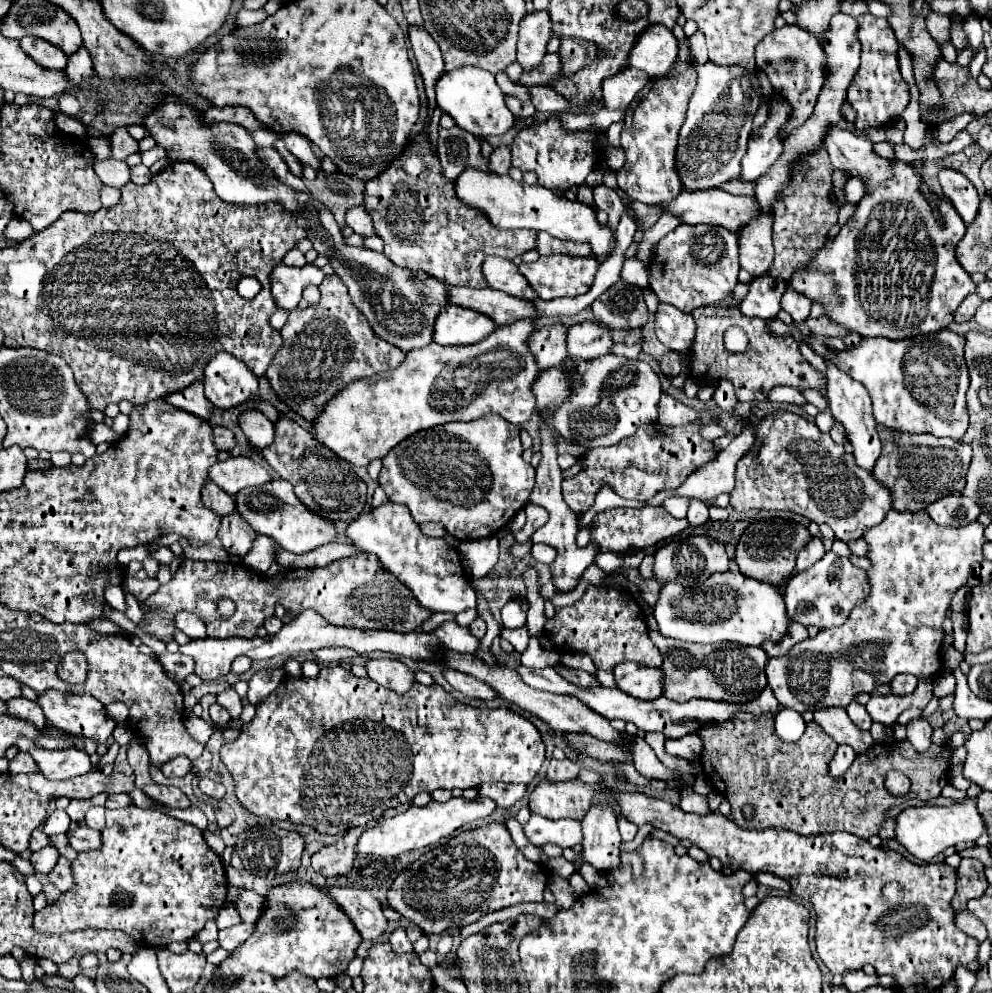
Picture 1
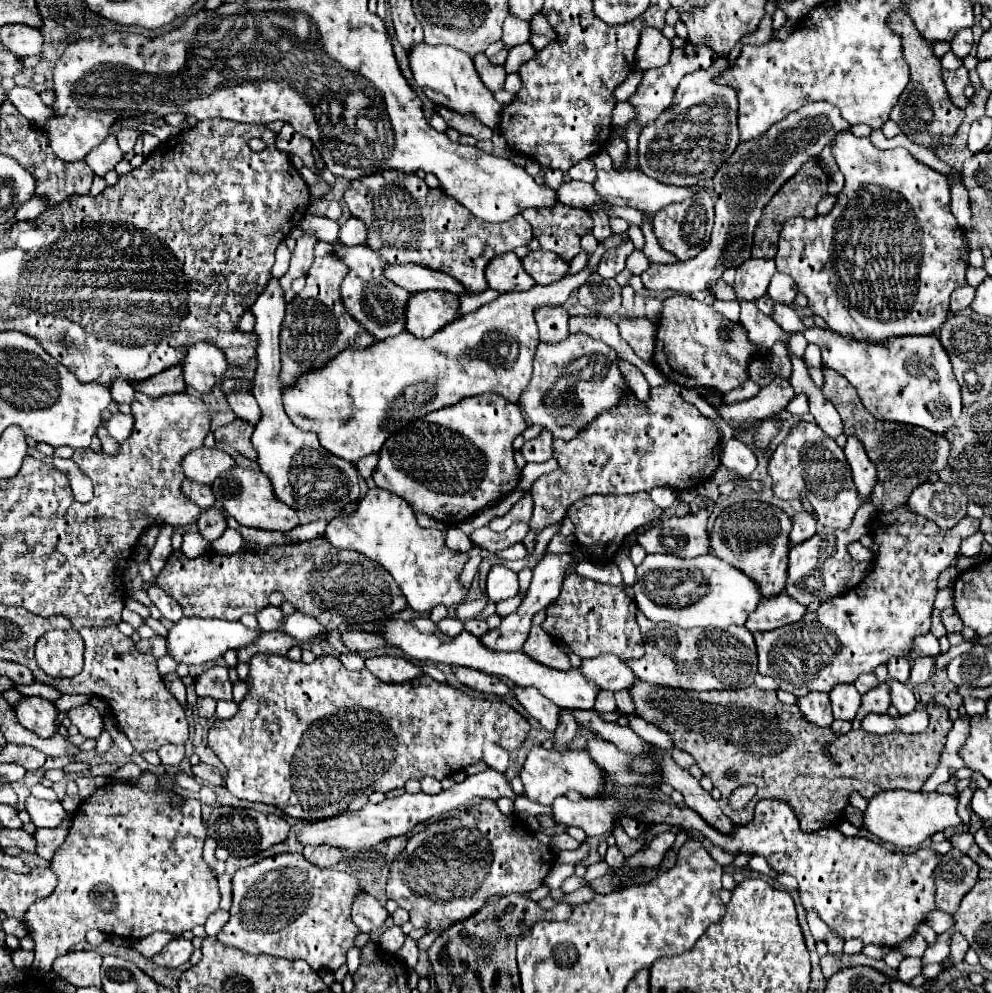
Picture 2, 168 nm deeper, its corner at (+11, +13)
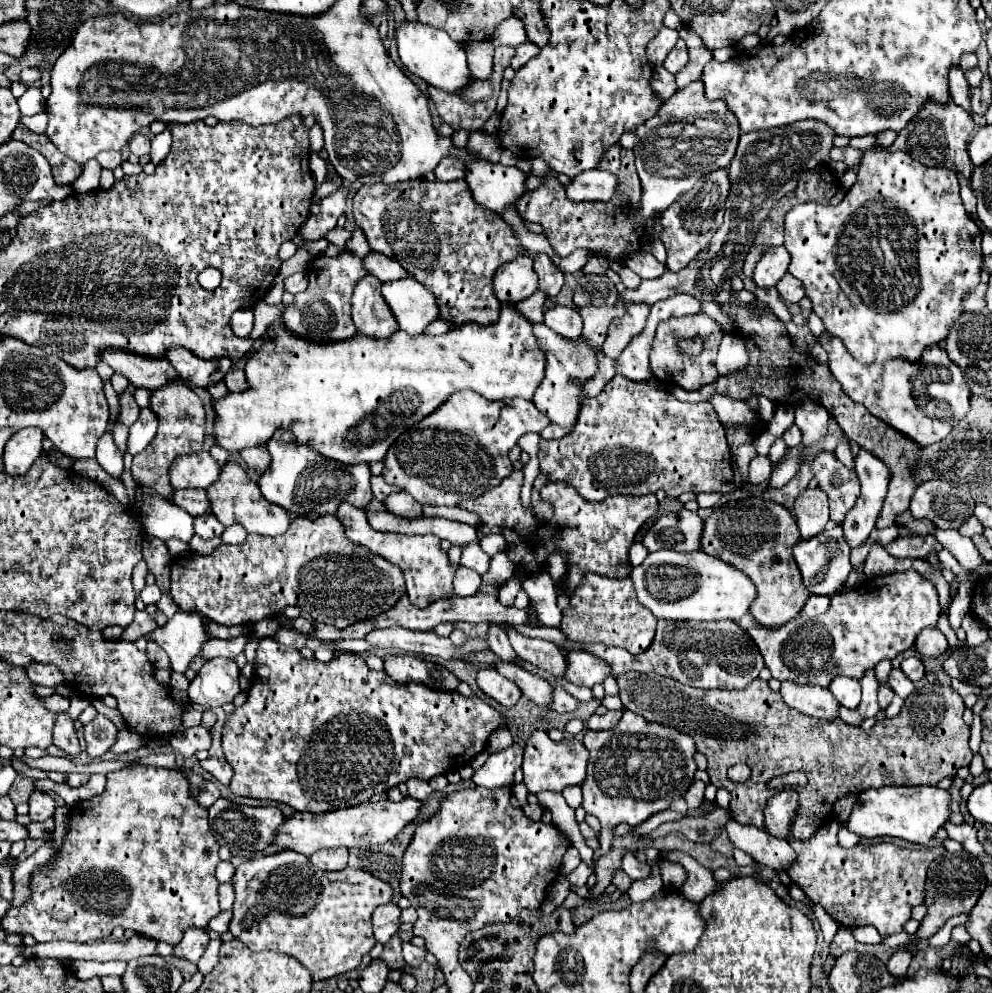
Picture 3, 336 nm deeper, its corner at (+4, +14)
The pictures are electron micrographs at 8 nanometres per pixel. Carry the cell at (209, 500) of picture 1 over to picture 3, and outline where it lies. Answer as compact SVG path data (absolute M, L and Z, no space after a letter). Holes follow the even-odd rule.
M185 488L185 490L175 490L173 500L179 508L189 512L191 516L205 514L209 510L209 500L207 500L207 490L201 488Z

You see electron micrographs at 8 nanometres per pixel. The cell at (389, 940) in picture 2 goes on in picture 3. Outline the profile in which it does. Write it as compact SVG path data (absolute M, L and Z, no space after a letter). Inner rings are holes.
M403 942L403 958L409 966L421 966L425 962L425 950L413 946L411 942Z

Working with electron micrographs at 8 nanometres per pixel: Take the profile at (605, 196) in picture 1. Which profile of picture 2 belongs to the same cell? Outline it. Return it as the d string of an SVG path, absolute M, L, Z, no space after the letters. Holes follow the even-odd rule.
M586 157L584 161L576 163L570 171L568 171L570 179L576 179L576 181L586 181L586 183L592 183L596 179L596 167L592 163L590 157Z

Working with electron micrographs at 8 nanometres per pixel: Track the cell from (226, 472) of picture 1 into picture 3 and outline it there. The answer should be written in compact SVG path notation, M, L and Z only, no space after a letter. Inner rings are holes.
M201 450L197 454L179 456L169 472L171 486L179 488L209 488L221 472L221 464L209 456L209 452Z

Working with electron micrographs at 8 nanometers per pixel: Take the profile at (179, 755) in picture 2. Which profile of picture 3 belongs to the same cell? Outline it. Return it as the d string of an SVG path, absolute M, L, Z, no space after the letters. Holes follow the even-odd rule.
M199 724L195 728L187 728L181 734L175 734L169 740L169 744L175 754L181 754L183 758L191 758L199 750L209 750L211 734L207 728L203 728L203 724Z

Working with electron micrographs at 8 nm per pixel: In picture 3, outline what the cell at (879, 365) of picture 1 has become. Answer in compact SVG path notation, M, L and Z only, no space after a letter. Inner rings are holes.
M823 332L819 336L819 344L829 354L829 368L833 376L841 382L845 394L863 404L873 416L893 426L897 432L907 434L917 444L927 446L941 442L951 428L969 412L969 388L965 378L955 362L949 360L947 352L939 344L923 350L923 356L917 362L909 360L885 360L883 364L859 364L847 348L843 348L841 340ZM925 368L947 368L947 372L923 372Z

